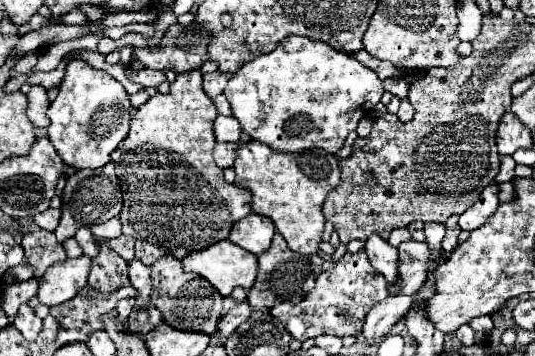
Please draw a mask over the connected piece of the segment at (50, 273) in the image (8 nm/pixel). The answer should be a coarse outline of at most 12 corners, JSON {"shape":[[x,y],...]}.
{"shape":[[90,256],[52,264],[36,298],[50,308],[86,284]]}

